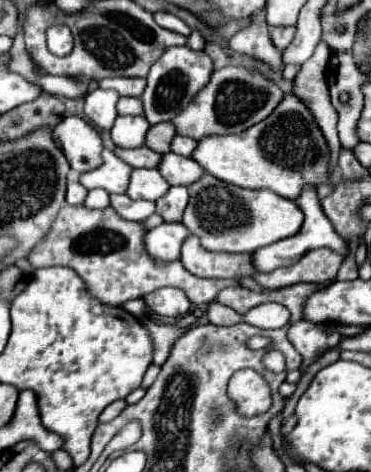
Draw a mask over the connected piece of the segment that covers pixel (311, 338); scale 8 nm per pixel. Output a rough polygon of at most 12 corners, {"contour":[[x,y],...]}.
{"contour":[[307,320],[289,328],[289,340],[303,356],[301,374],[341,342],[325,324]]}

